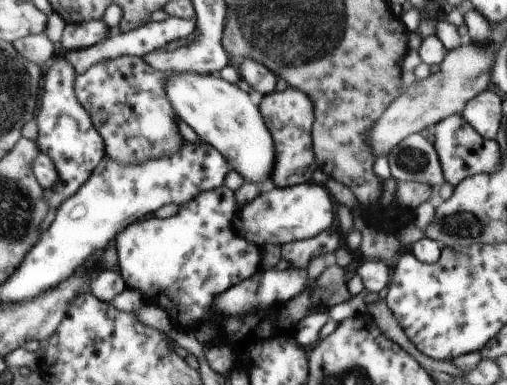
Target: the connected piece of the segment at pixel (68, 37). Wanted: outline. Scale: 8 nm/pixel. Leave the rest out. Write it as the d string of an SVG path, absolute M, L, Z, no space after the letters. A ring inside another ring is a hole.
M102 19L89 20L84 23L66 23L57 45L58 54L88 48L102 42L109 33L110 29Z

